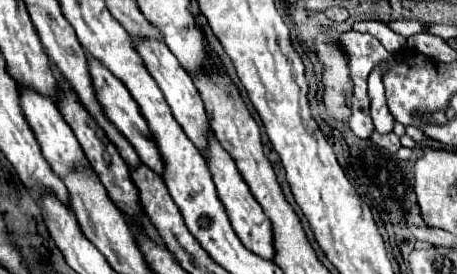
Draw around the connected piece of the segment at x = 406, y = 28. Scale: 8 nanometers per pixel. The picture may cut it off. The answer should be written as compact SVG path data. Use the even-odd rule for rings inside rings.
M394 20L388 24L396 34L404 36L404 38L410 38L418 32L424 32L424 24L418 22L418 20Z

